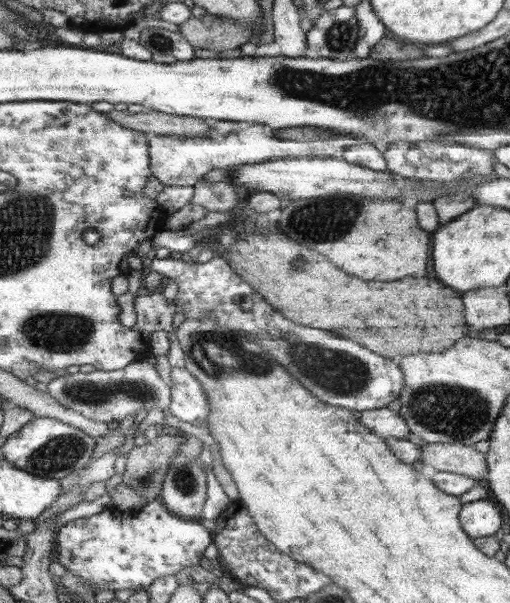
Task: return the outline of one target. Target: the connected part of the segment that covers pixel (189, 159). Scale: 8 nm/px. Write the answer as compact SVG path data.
M248 123L240 132L230 132L222 142L200 137L162 136L150 132L149 151L154 177L165 186L195 186L206 173L212 169L228 169L246 165L246 163L266 163L270 159L286 159L286 157L307 157L310 155L328 155L339 157L352 146L366 143L360 137L352 135L334 135L327 139L318 139L312 143L306 141L288 141L263 133L262 125Z

